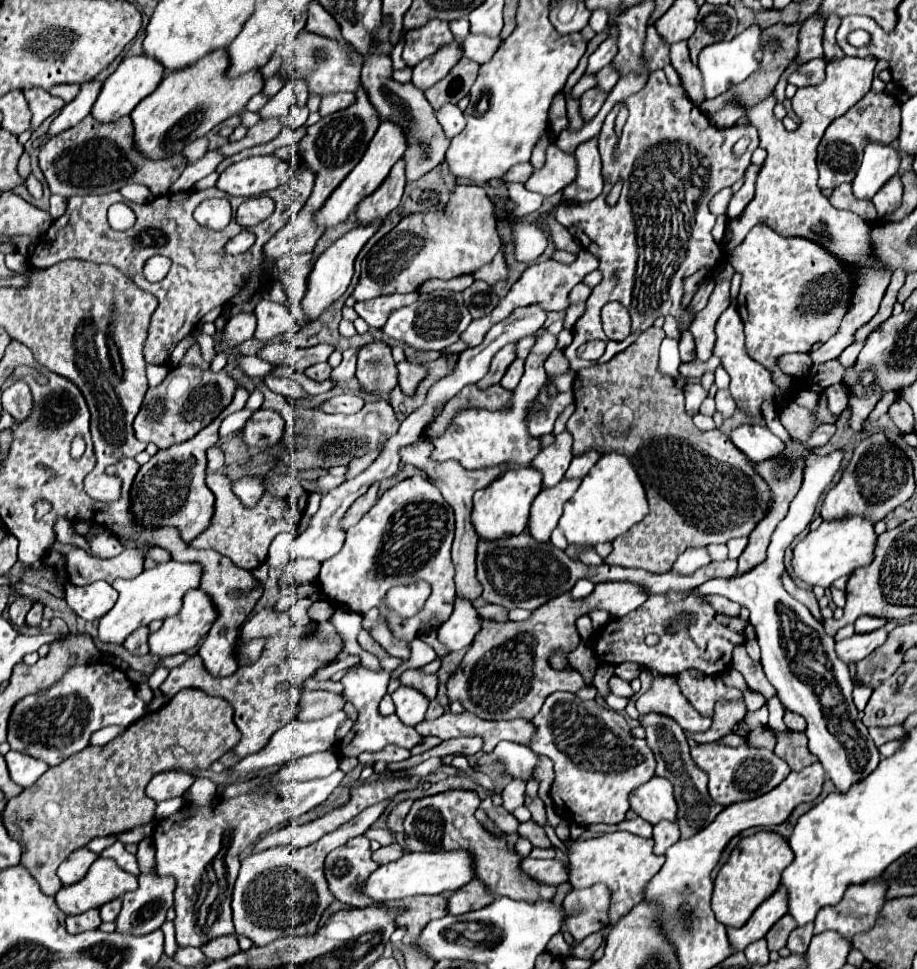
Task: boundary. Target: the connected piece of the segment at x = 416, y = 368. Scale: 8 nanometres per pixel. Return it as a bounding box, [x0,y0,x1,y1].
[397,361,428,397]

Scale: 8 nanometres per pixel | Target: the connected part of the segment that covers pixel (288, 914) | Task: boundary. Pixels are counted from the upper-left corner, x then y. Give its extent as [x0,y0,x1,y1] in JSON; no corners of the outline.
[232,799,392,946]

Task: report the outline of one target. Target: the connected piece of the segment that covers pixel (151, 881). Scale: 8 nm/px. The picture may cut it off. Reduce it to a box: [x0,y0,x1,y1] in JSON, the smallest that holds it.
[116,873,176,935]

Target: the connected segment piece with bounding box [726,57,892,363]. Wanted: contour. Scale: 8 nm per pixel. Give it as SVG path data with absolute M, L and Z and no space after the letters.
M842 57L842 59L836 59L836 61L828 61L826 65L826 79L820 83L820 85L814 85L814 87L800 87L792 99L792 109L794 113L798 115L800 119L800 125L796 131L786 131L782 121L776 121L776 117L773 115L773 108L776 104L774 93L771 92L766 99L762 99L760 103L756 103L746 115L750 119L750 123L754 123L758 129L760 129L760 147L766 149L766 161L762 163L760 171L758 171L758 179L756 179L756 195L754 199L748 203L748 207L744 209L742 217L738 221L730 221L728 229L726 229L726 251L732 251L738 243L742 243L742 239L748 235L748 231L754 227L754 225L768 225L770 229L774 229L780 237L804 237L804 239L810 239L818 245L822 245L828 253L832 253L844 267L846 271L850 271L854 275L854 291L852 291L852 299L850 299L850 309L846 311L842 323L840 323L840 329L838 333L826 341L826 345L822 345L820 349L812 351L810 357L814 363L822 363L822 361L828 361L828 359L838 359L840 353L854 343L854 333L864 327L876 313L878 313L878 307L880 307L880 301L886 293L886 287L890 283L890 269L884 267L882 263L878 263L872 255L874 251L874 241L870 237L870 225L866 221L862 221L858 215L854 213L846 213L846 211L840 211L840 209L834 209L830 205L830 201L822 195L820 187L816 185L818 181L818 169L816 169L816 147L826 131L826 127L840 115L844 115L854 103L858 103L868 91L870 91L870 85L872 85L872 73L874 73L874 65L876 65L876 59L874 57Z

